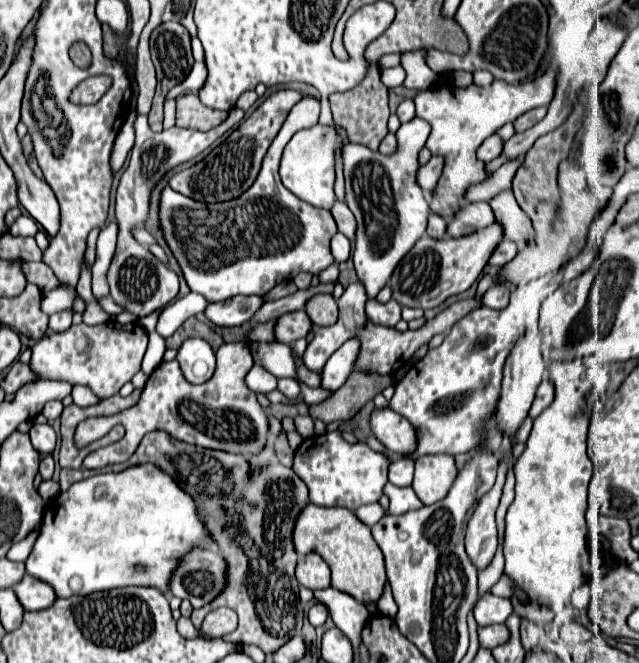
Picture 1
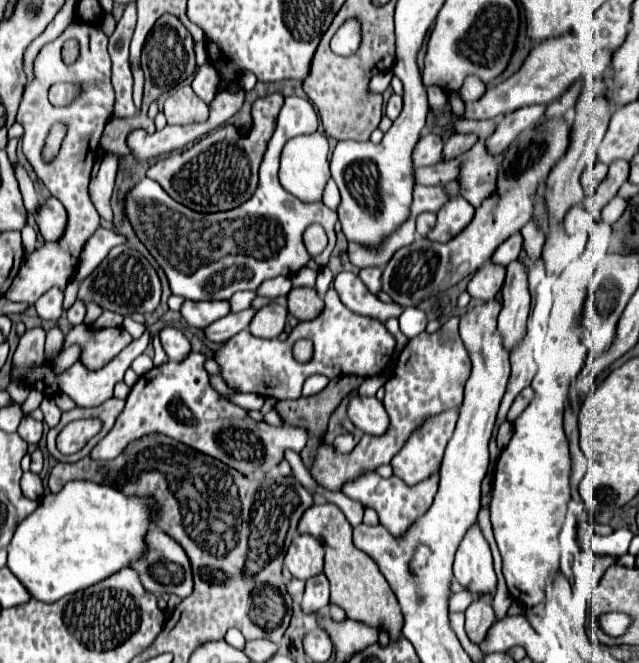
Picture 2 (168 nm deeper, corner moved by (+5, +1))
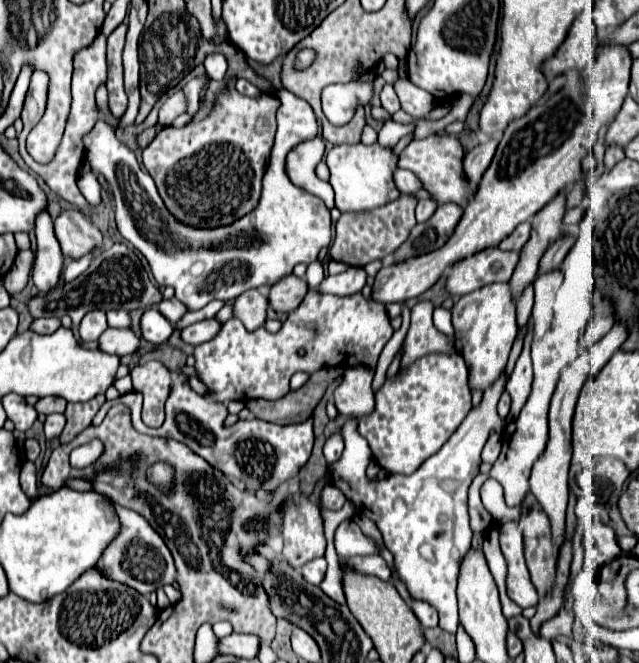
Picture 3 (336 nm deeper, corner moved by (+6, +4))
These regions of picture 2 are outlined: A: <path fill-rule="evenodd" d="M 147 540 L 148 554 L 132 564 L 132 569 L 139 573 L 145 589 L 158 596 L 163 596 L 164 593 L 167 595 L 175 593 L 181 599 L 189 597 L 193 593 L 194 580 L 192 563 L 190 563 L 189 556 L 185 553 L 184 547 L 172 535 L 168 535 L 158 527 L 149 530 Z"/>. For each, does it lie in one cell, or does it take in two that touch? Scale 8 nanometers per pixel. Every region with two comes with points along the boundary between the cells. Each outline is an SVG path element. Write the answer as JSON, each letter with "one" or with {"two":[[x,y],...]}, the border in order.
{"A":"one"}

